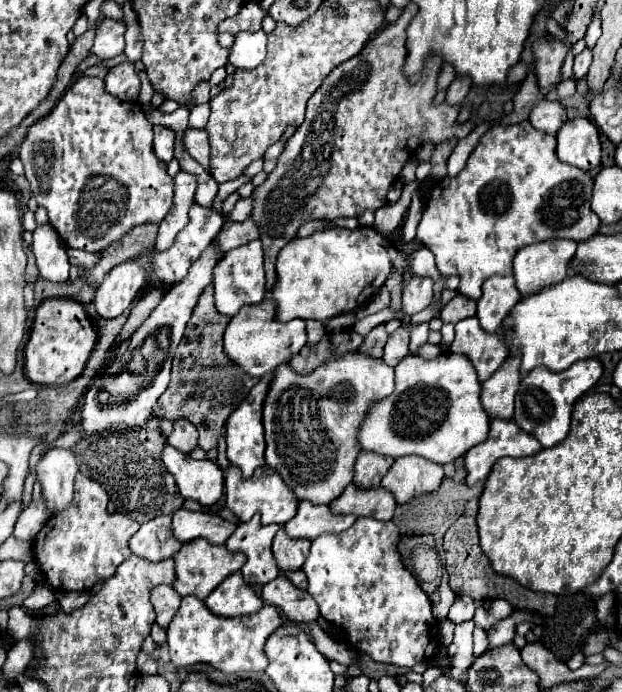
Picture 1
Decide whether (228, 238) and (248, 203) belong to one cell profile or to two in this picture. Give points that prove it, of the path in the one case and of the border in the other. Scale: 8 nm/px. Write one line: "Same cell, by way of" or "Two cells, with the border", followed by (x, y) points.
Two cells, with the border (225, 221), (238, 223), (244, 222), (244, 220), (249, 219)

